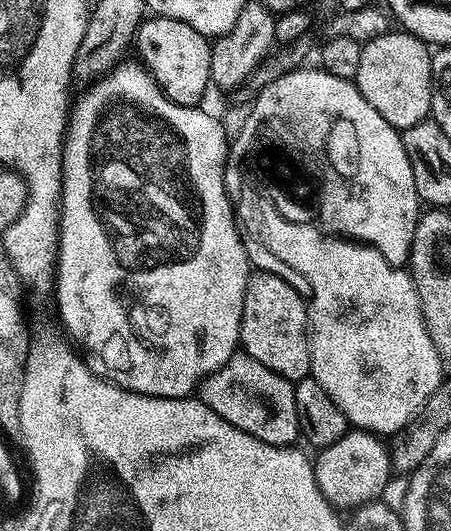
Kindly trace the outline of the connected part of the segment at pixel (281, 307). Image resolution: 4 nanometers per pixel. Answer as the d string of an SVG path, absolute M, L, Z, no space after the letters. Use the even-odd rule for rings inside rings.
M256 271L248 278L242 303L240 345L262 367L270 367L290 382L300 381L312 371L312 356L308 346L308 307L305 298L286 279L273 273Z

